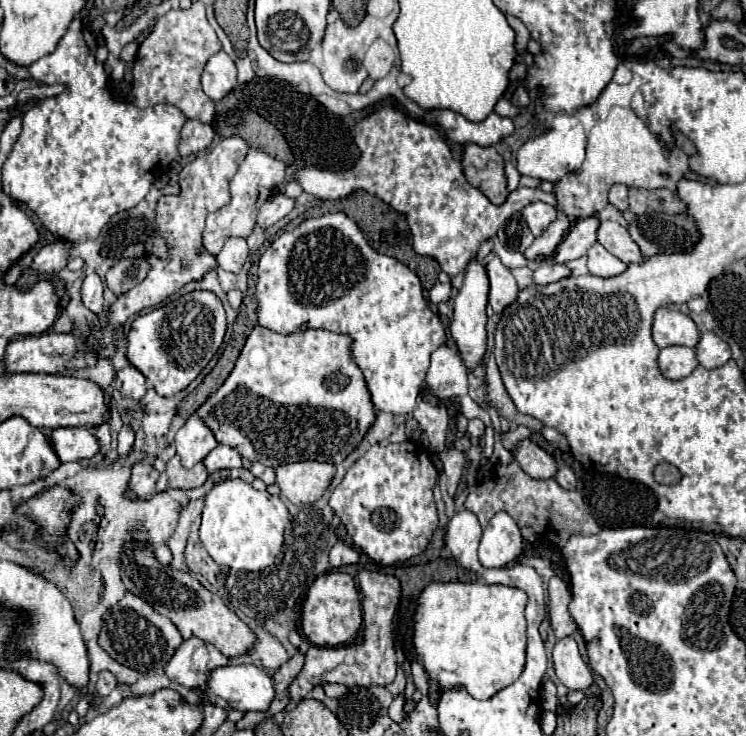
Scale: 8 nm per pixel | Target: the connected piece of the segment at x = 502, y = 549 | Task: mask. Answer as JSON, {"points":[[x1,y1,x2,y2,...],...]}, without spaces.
{"points":[[497,512,483,530,479,544,479,562,485,568,503,568,515,562,523,550,519,526,507,512]]}

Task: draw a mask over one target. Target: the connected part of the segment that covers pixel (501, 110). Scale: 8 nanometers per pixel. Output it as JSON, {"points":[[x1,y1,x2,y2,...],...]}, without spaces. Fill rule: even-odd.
{"points":[[501,98,501,100,495,104,495,112,497,112,499,116,507,116,507,118,513,118,513,116,517,116,519,108,515,108,515,106,513,106,513,104,509,104,505,98]]}

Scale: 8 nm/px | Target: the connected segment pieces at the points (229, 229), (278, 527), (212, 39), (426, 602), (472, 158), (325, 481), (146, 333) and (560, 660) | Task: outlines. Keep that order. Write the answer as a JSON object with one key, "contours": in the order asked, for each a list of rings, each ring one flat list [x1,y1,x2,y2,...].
{"contours":[[[257,148,249,150,249,154,245,156,237,174,231,180,231,188,229,188,231,202,207,218,207,226,203,230,203,244,209,252,219,254,219,250,223,248,227,238,231,238,231,236,247,238,253,232,253,228,257,224,255,218,259,214,259,208,275,192,275,184,281,184,285,180,285,170,287,170,287,166,283,162,279,162,277,158,269,156,267,152,257,150]],[[225,480,205,496,199,538,209,556,231,570,255,572,271,566,283,548,287,506,279,496,255,490,243,480]],[[193,2,189,10,171,10,161,16,153,32,139,44,137,58,133,64,133,104,147,108,153,104,173,104,189,120,211,122,215,104,201,88,201,72,207,60,221,50,221,42,207,22,205,4]],[[431,582,417,598,413,648,419,654,425,672,439,682,441,690,463,686,473,698,487,700,501,688,519,678,525,666,525,616,527,594,513,586,483,582]],[[465,144,463,146,463,172,471,186,479,188,493,204,503,204,507,198,507,178,503,158,495,146]],[[297,462,283,464,277,470,277,486,281,494,293,504,313,504,329,488,335,466,327,462]],[[191,292,135,318,127,334,127,360,149,380,149,384,157,390,159,396,175,396,177,392,187,388,215,356,223,342,225,328,227,322,221,300,213,292]],[[567,636,567,638,563,638,555,644,555,648,553,648,553,666,555,666,557,678,569,690,587,690,593,684,591,670,583,662,573,636]]]}

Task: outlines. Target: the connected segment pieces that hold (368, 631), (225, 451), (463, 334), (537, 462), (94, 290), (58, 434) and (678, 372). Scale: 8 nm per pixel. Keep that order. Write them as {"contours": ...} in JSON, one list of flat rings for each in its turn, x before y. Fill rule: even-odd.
{"contours":[[[361,570,359,572,359,590,361,590,361,606,363,606,363,632,357,642,337,648,319,648,309,646,305,656,305,666,301,674,291,682,287,694,291,700,303,700,307,692,325,682,337,682,345,686,387,686,395,680,397,672,397,650,393,640,393,616,401,596,401,584,395,576,381,574,377,570]],[[219,444,219,448,213,448,203,462,209,474,223,468,241,468,241,454,231,446]],[[473,258,467,268,465,268,465,278,463,278,463,286,457,292,455,300,453,300,453,322,451,322,451,336,461,352,461,358,465,362,465,366,469,370,473,370,483,354,485,354,485,340,487,340,487,294,489,294,489,278,485,272,485,264,481,264,477,258]],[[521,440,521,442,517,442,513,456,515,456,515,460,519,462,521,470,523,470,525,474,529,474,531,478,547,480,547,478,553,478,553,476,555,476,557,464,555,464,553,456,549,456,543,448,539,448,539,446,537,446,535,442,531,442,531,440]],[[97,274,85,276,81,296,83,296,83,304,89,310,93,310,95,314,101,314,101,310,103,310,103,284,101,284,101,278]],[[55,428,47,432,47,438,61,462,93,458,99,452,97,438,87,428]],[[667,346,659,354,659,368,671,380,685,378,687,374,691,374,695,370,695,366,697,366,697,356,695,356,693,348]]]}

